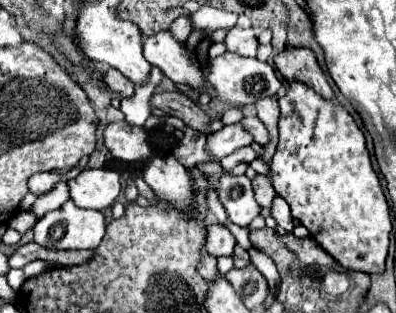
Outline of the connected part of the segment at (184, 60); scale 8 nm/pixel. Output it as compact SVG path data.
M170 31L144 39L144 57L150 65L160 67L162 73L174 83L188 83L194 89L204 83L200 67L192 61L192 53L186 45L178 43Z

